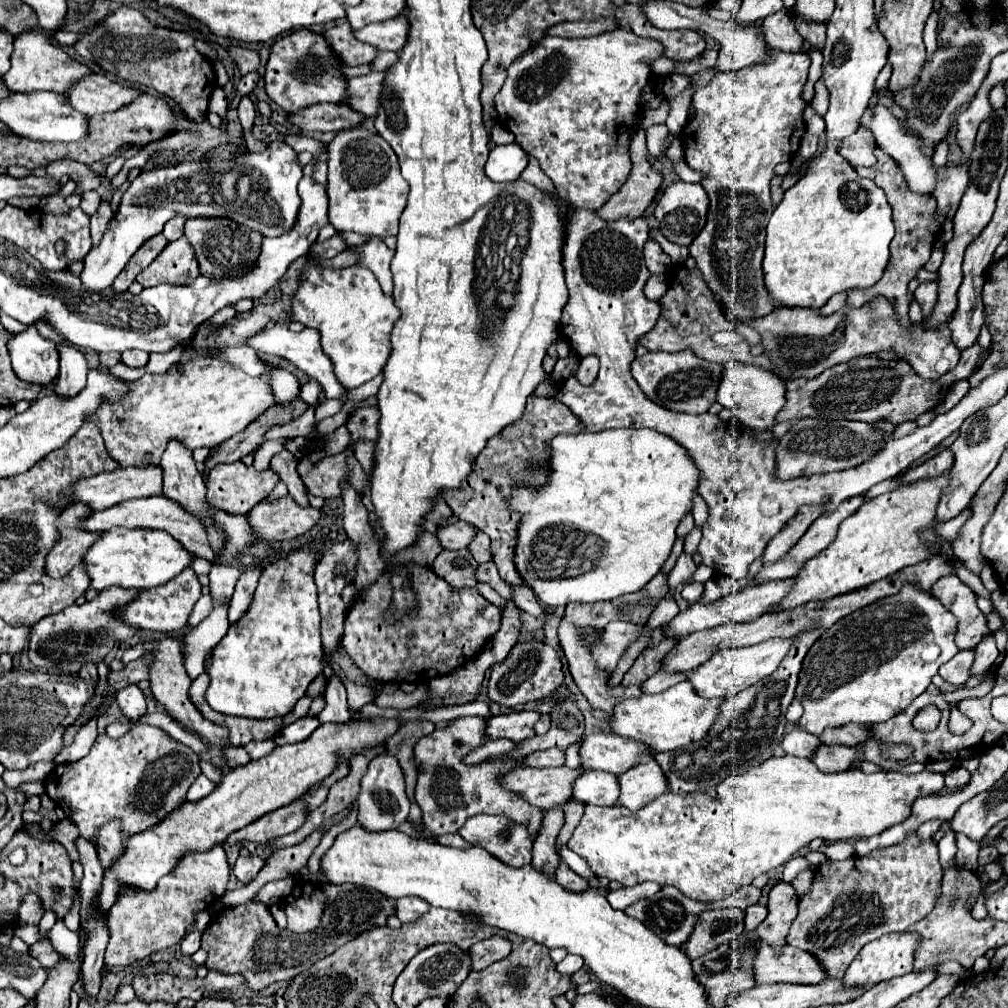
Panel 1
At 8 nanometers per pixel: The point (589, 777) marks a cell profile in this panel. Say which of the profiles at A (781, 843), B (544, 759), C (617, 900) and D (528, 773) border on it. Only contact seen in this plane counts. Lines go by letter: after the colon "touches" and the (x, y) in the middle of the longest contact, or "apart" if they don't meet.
A: touches (601, 805)
B: apart
C: apart
D: touches (574, 782)

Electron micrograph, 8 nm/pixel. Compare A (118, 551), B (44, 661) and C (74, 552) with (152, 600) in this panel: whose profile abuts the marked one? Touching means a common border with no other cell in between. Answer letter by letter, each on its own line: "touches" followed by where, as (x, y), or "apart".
A: touches (168, 581)
B: touches (125, 606)
C: apart

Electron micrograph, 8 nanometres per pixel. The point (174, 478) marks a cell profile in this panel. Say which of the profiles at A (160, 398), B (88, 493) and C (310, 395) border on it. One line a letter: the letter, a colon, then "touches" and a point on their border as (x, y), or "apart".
A: touches (178, 440)
B: touches (163, 478)
C: apart

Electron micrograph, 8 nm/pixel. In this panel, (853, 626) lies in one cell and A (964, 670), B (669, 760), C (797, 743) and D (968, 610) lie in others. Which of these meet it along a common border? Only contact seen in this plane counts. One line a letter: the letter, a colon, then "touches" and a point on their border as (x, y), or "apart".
A: touches (948, 660)
B: touches (802, 662)
C: touches (807, 730)
D: touches (951, 613)

